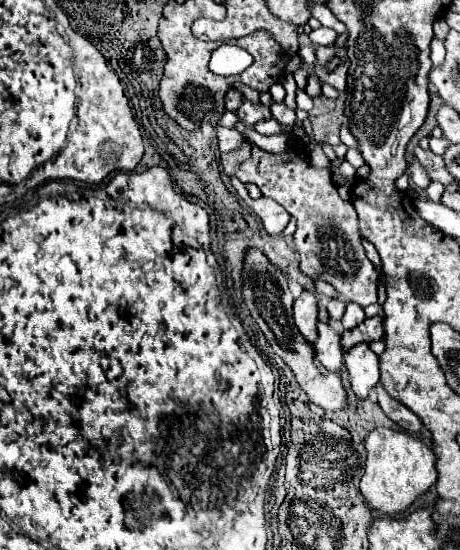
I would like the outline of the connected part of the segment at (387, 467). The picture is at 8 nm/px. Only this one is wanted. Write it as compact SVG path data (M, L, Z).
M374 428L364 438L364 448L368 452L368 458L364 476L360 480L360 492L364 494L370 508L382 510L388 516L404 512L418 496L428 492L428 488L438 478L436 454L410 432Z

